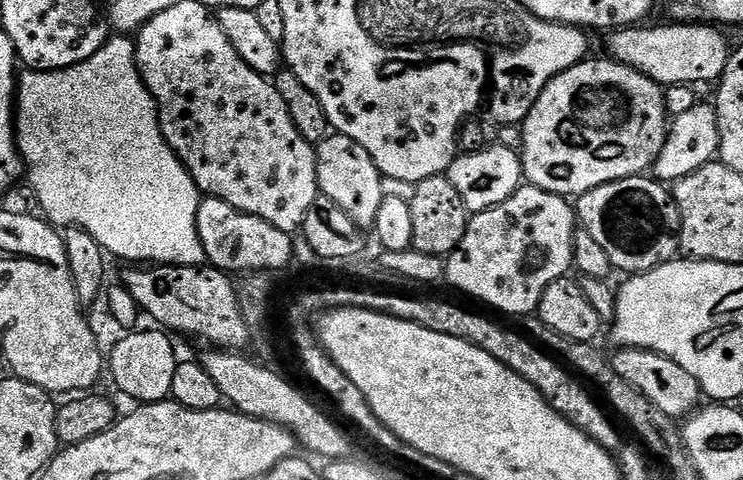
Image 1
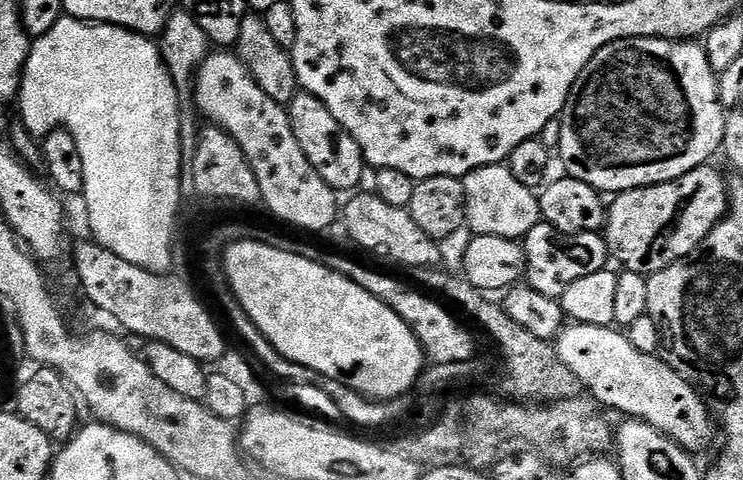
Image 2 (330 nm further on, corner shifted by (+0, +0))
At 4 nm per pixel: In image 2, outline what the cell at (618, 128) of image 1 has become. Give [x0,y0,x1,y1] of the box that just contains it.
[558,36,726,194]

